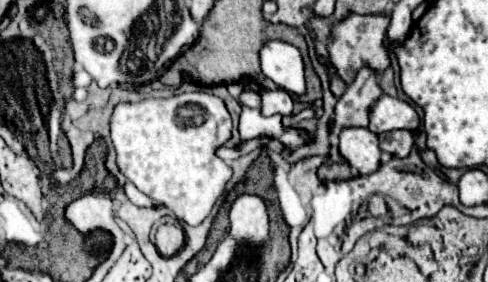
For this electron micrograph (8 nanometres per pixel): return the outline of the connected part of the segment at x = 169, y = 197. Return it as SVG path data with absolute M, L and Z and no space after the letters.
M186 92L170 98L148 98L142 102L116 104L110 120L110 138L116 148L116 164L120 172L140 192L164 204L174 216L190 226L198 226L212 212L216 200L232 178L232 168L216 156L216 148L232 138L232 118L224 102L208 92Z

